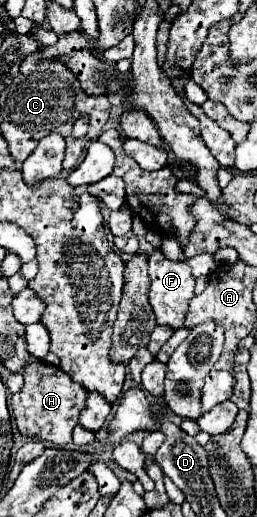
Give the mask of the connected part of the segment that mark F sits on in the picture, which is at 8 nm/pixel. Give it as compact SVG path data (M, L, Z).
M156 249L150 257L150 305L156 313L156 323L158 325L170 325L174 329L184 325L184 317L186 317L186 309L190 303L190 297L194 297L194 277L192 277L192 269L184 263L184 261L170 261L164 257L164 253L160 249Z

